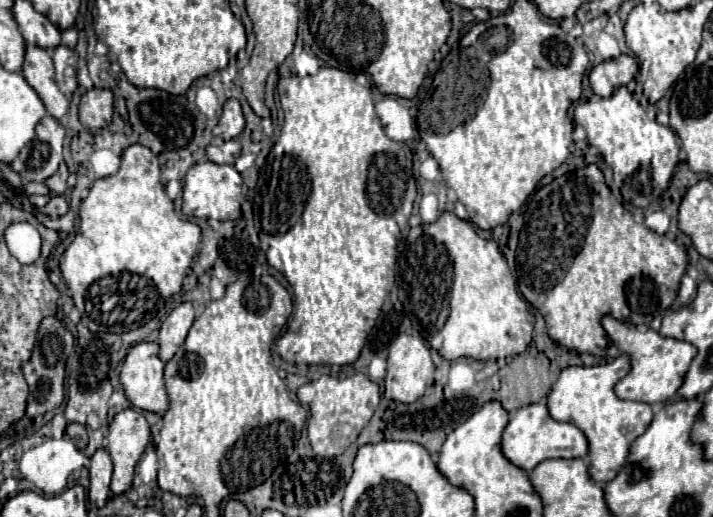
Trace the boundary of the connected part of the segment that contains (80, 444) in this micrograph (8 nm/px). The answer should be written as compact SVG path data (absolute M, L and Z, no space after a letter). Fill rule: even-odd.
M70 423L66 427L66 433L70 435L70 439L76 443L78 449L84 449L88 445L88 433L86 433L86 427L80 425L80 423Z

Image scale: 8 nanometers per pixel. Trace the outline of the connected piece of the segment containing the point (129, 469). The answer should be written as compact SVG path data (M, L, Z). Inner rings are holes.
M124 409L114 415L110 423L110 433L106 437L106 451L114 461L114 475L112 475L112 493L120 495L130 489L134 467L144 453L150 439L150 425L142 411L138 409Z

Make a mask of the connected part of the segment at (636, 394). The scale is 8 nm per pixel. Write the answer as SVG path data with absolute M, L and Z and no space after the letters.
M604 315L602 317L602 325L604 331L608 333L608 337L612 339L612 343L630 357L630 371L626 377L622 377L616 387L614 393L620 399L632 399L632 401L642 401L648 405L654 403L666 403L670 401L678 387L682 385L684 373L688 371L688 363L694 359L696 355L696 347L686 343L686 341L678 341L678 339L668 339L668 337L660 337L656 331L648 329L648 331L638 331L634 325L630 323L622 323L618 319L614 319L612 315Z

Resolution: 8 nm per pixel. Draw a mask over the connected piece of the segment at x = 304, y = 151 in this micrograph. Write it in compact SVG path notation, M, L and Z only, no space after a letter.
M322 67L316 75L286 77L286 79L278 81L278 97L280 97L286 119L284 119L284 125L282 125L280 139L274 143L266 163L260 169L260 179L258 179L258 185L256 185L258 193L252 199L254 217L262 225L260 227L262 249L268 249L266 259L274 269L278 269L287 279L293 298L294 315L290 319L292 323L288 323L288 329L276 341L276 353L282 359L292 361L292 363L350 365L358 359L358 355L362 351L362 345L364 345L370 329L374 327L374 323L378 319L380 307L382 307L390 287L394 285L396 255L398 255L398 241L400 241L400 229L398 229L398 223L394 219L394 213L402 203L402 197L404 197L404 191L408 189L408 183L414 179L412 177L412 151L404 143L396 143L396 141L386 137L384 127L382 127L382 123L380 123L380 119L374 111L374 101L372 101L372 95L370 95L370 83L368 83L366 75L362 75L362 73L354 75L354 73L348 73L348 71L334 69L334 67Z

